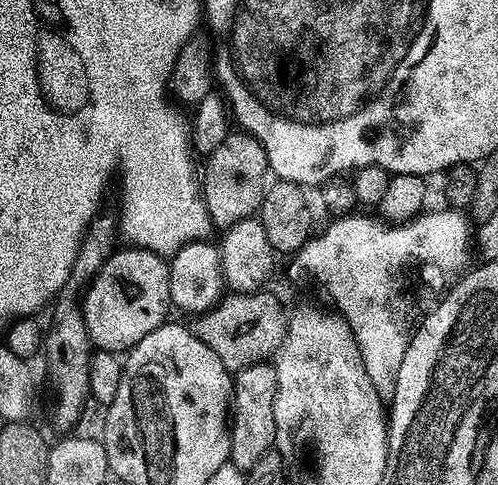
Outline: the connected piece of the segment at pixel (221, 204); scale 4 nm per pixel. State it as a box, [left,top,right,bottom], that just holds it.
[201,130,269,230]

